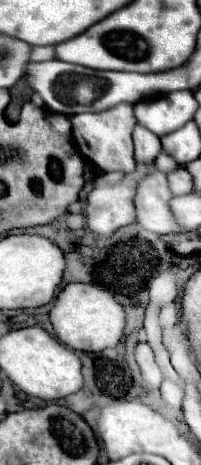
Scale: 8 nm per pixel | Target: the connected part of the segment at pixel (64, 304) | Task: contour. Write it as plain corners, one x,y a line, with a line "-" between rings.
67,284
57,296
49,320
57,340
81,352
101,352
117,346
125,328
123,306
107,290
95,284

